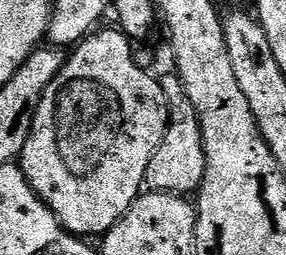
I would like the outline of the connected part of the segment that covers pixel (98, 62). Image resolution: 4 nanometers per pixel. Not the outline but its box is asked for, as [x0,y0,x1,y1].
[19,29,169,237]

